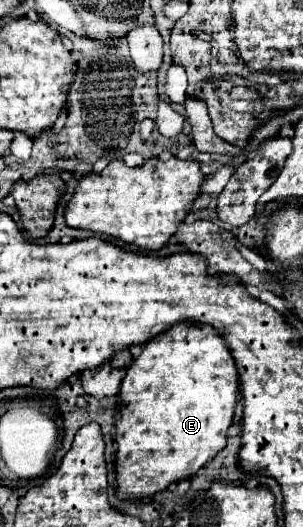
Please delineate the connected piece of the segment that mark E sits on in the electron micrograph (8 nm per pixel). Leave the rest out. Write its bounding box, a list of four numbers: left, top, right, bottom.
[116,322,240,498]

